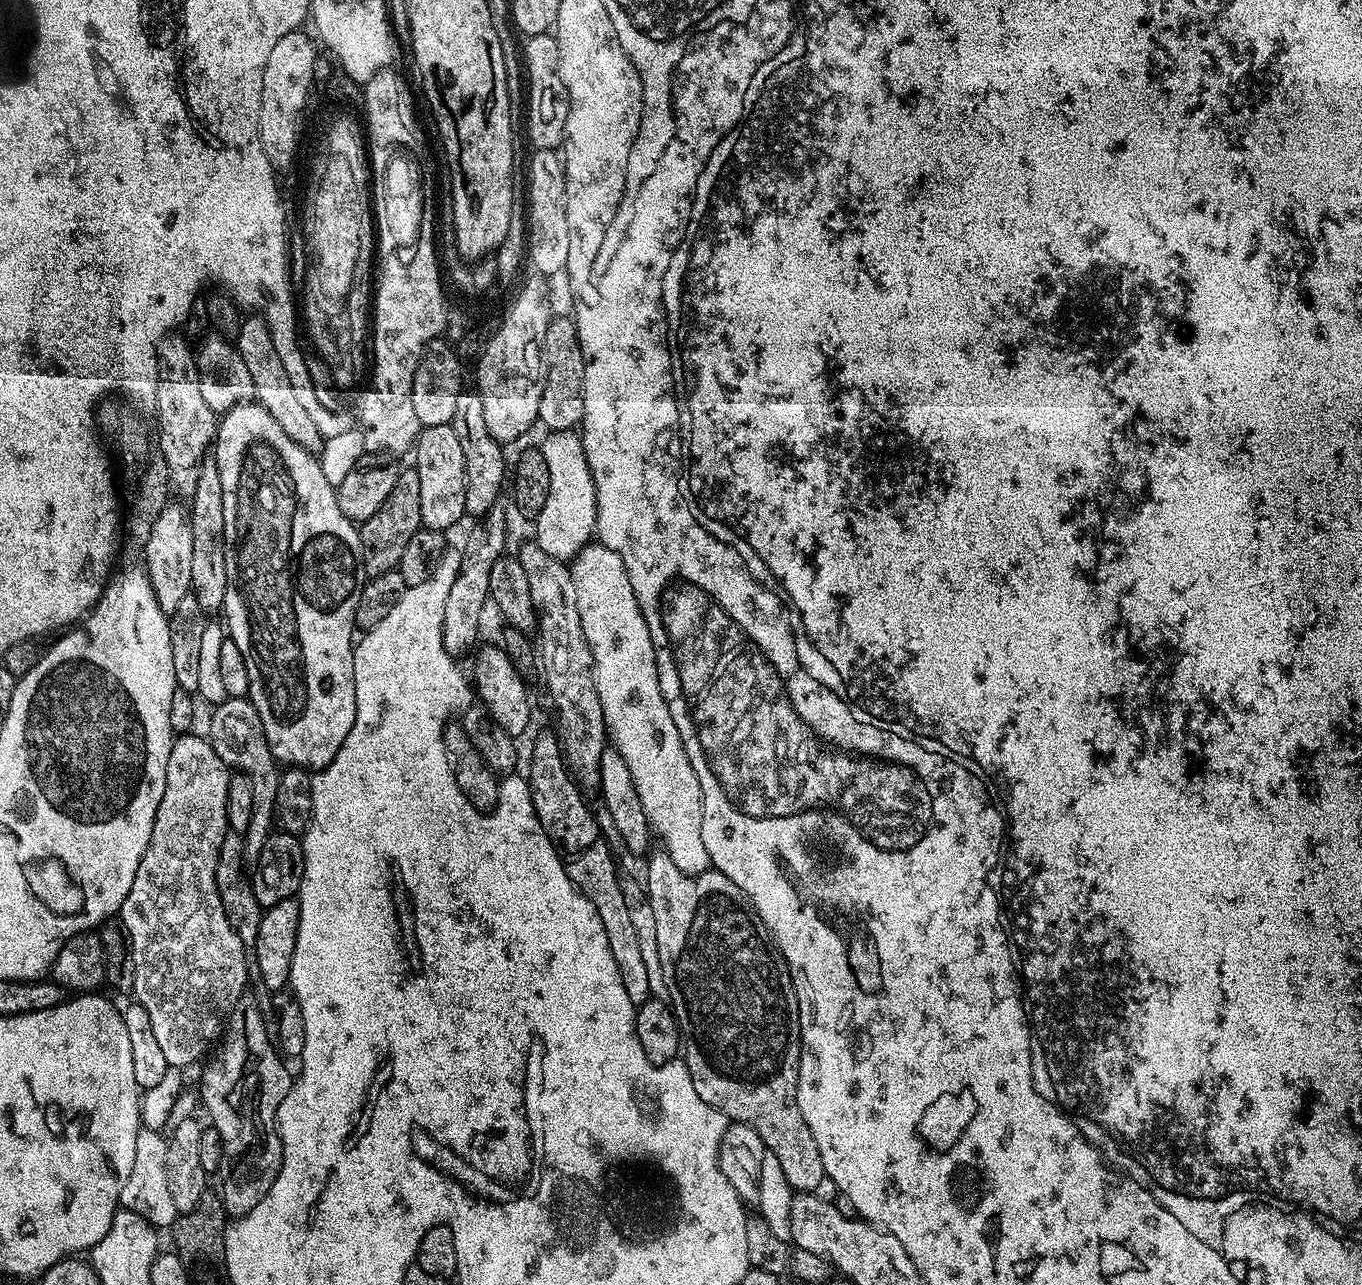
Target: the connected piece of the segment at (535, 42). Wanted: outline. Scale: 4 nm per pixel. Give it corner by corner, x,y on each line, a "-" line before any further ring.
543,32
527,37
522,44
522,63
526,73
527,143
536,150
556,150
563,145
568,117
568,91
558,70
558,42
555,35

